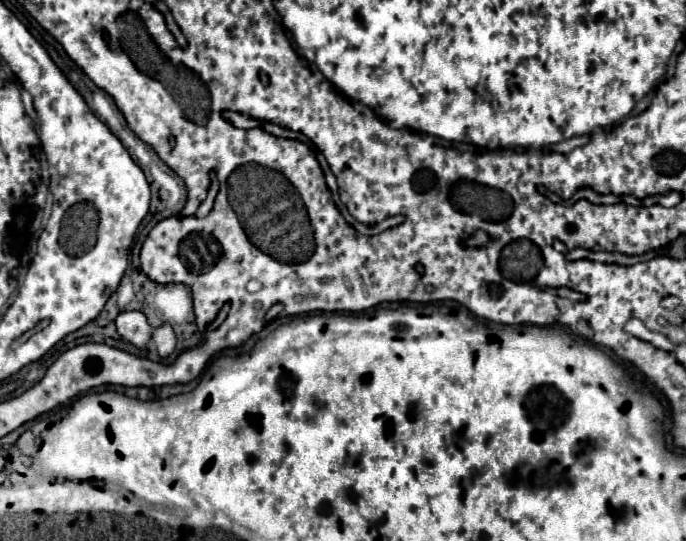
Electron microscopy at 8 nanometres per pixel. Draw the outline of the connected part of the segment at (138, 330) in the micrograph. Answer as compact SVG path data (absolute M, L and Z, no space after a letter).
M121 312L117 316L117 332L123 334L125 340L131 340L133 346L143 350L151 338L151 326L147 324L147 318L143 314L133 312Z

